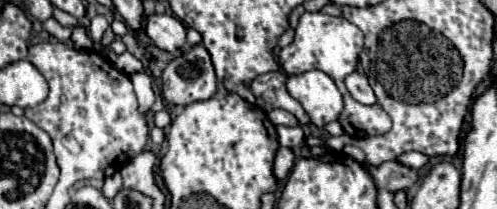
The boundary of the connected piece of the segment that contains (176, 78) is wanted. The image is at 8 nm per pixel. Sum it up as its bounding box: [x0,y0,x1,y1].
[163,45,217,105]

